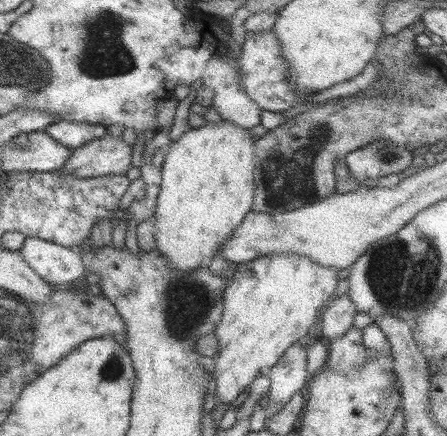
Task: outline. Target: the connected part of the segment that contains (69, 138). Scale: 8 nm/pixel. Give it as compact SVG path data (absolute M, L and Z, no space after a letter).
M56 121L46 126L43 131L54 139L56 143L64 145L68 149L76 149L86 142L98 139L106 135L106 125L90 125L90 123L68 123Z

